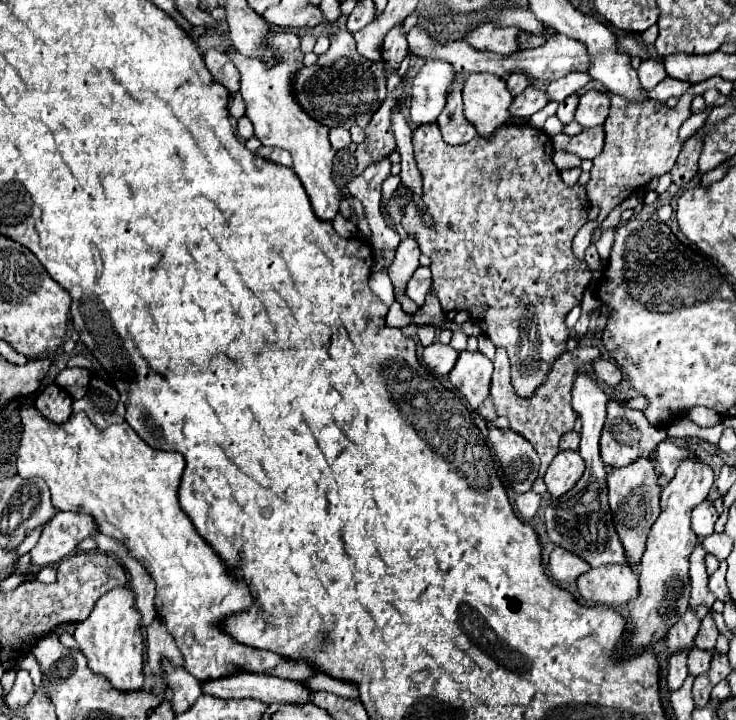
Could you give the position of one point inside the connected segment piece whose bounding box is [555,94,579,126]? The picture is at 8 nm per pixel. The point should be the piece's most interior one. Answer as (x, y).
(566, 111)

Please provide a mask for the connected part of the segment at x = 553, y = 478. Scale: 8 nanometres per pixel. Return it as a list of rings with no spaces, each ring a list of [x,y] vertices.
[[[573,450],[559,452],[555,460],[549,464],[547,474],[545,474],[547,492],[553,498],[563,496],[579,482],[579,478],[583,476],[583,470],[585,470],[585,464],[579,452],[573,452]]]

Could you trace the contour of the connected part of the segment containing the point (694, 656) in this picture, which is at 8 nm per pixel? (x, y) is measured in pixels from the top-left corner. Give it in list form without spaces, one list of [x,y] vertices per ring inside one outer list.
[[[693,648],[689,652],[689,658],[687,658],[687,668],[689,668],[689,674],[691,676],[699,676],[703,672],[709,670],[709,662],[711,662],[711,652],[707,650],[699,650],[699,648]]]

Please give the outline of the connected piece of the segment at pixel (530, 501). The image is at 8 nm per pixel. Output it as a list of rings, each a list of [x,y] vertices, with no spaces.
[[[529,490],[529,492],[523,492],[523,494],[517,496],[515,506],[517,506],[519,514],[521,514],[525,520],[529,520],[529,518],[533,518],[535,512],[539,510],[539,502],[541,502],[541,494],[535,494],[533,490]]]

